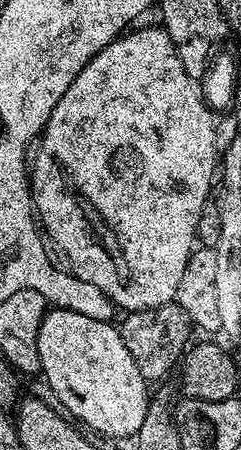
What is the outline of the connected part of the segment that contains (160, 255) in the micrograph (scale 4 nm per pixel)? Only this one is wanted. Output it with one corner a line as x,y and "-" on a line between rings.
159,25
148,26
145,30
133,29
115,38
106,48
102,48
78,72
78,76
66,88
62,100
54,108
50,120
44,126
35,147
36,159
30,162
30,185
34,195
34,210
38,222
46,231
47,237
56,241
56,246
68,257
67,265
76,277
102,288
110,301
124,312
133,310
153,310
165,306
175,299
181,283
182,272
198,242
200,217
209,205
208,193
212,190
212,173
218,170
218,147
216,145
217,119
206,103
201,87
192,83
184,62
180,59
181,51
172,37

